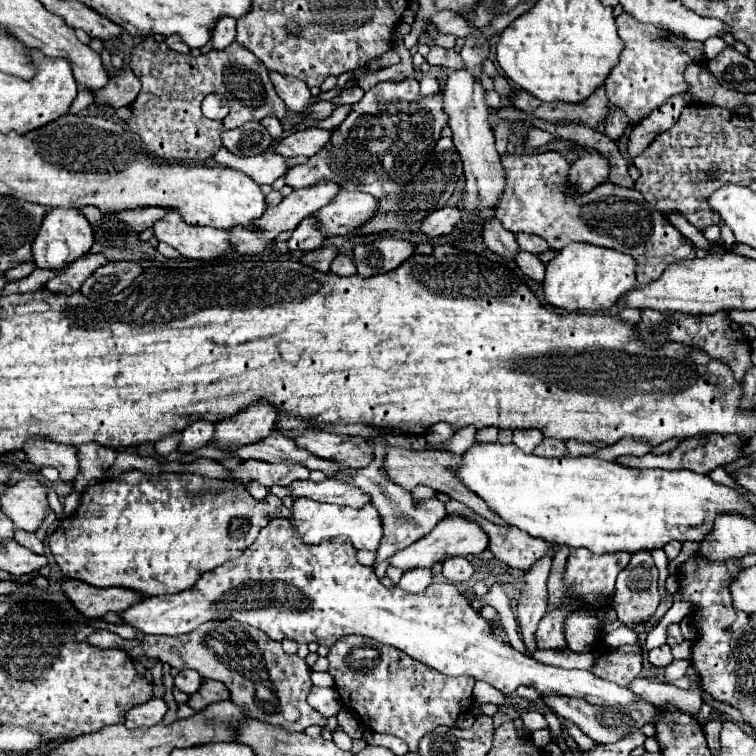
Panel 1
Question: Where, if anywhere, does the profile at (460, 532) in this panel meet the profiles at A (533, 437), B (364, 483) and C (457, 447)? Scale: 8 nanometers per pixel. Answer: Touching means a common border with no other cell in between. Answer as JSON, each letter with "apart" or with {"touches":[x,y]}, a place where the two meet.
{"A":"apart","B":{"touches":[420,537]},"C":"apart"}

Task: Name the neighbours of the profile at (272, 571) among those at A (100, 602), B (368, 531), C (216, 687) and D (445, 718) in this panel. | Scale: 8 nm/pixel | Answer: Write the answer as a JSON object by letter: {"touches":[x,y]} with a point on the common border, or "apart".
{"A":{"touches":[130,605]},"B":{"touches":[321,540]},"C":"apart","D":{"touches":[418,660]}}

